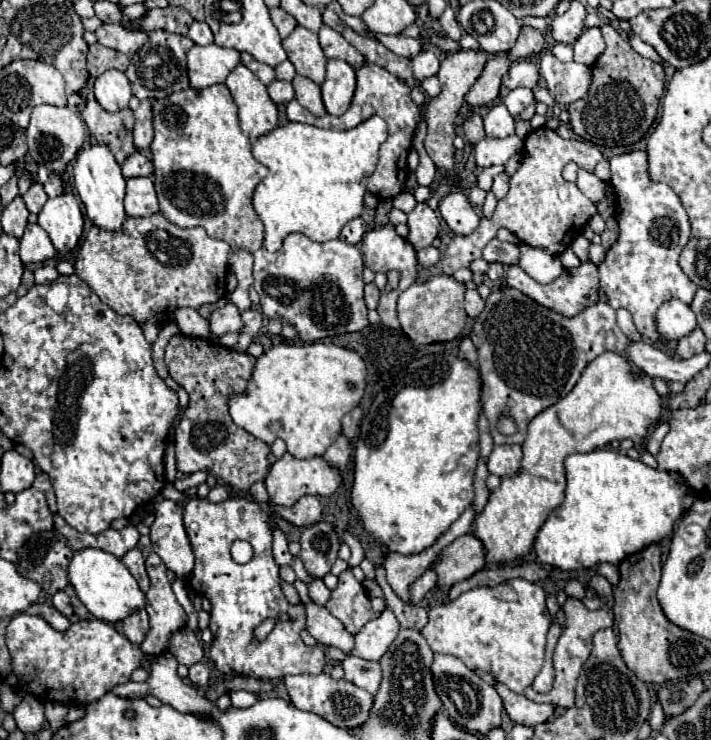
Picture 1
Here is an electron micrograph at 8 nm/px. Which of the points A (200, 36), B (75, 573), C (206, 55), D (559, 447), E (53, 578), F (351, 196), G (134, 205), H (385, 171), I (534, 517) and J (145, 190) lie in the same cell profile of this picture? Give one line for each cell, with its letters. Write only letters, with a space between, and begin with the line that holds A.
A
B
C
D I
E
F
G J
H

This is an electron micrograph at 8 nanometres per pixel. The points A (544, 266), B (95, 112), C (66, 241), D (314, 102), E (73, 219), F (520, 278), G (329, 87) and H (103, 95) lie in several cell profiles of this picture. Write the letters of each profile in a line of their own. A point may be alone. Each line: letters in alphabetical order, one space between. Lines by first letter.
A
B
C E
D
F
G
H

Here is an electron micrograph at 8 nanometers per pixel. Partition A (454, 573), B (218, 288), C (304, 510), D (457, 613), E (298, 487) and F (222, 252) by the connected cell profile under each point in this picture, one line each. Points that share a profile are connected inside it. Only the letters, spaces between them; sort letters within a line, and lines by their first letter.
A
B F
C
D
E

